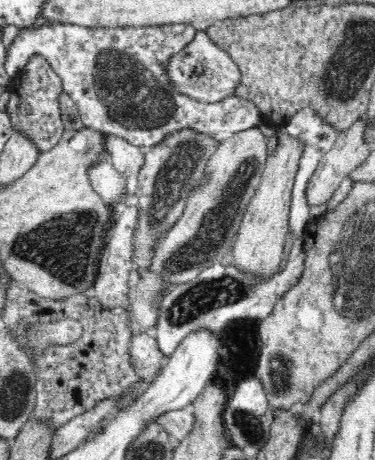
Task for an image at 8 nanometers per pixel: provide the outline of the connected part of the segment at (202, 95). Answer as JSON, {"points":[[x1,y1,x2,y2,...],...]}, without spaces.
{"points":[[198,31,195,39,175,53,167,63,167,76,177,92,189,94,201,102,217,103,232,98,234,89,241,81,241,72,237,64,219,46,212,41,207,31]]}

